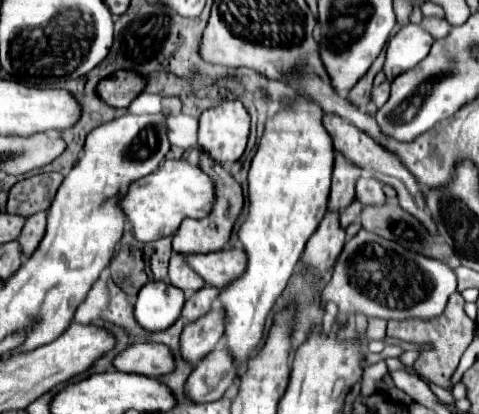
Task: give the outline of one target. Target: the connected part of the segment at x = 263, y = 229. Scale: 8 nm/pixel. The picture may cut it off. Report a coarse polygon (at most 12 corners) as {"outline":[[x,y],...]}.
{"outline":[[316,102],[266,122],[222,288],[236,364],[262,340],[328,210],[334,150]]}

